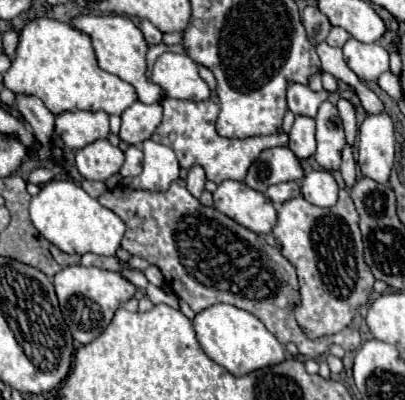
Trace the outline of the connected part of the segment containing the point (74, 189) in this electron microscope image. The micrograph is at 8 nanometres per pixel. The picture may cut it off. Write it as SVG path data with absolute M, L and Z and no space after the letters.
M52 180L52 182L48 182L40 190L40 194L30 200L30 218L32 218L32 224L38 228L38 232L66 254L80 254L82 256L86 252L92 252L92 254L100 254L100 256L114 256L116 250L120 248L120 240L124 236L124 222L112 210L104 208L98 200L90 198L72 180Z

